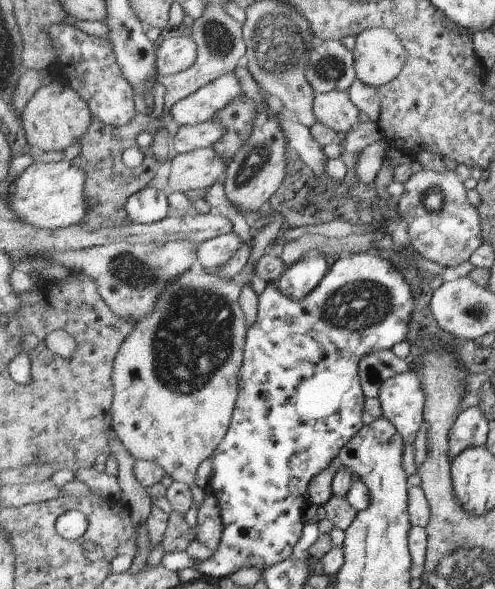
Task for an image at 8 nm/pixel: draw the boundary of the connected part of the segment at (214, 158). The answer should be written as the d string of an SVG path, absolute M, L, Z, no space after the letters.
M211 147L177 153L171 160L167 191L186 192L211 188L226 167L224 157Z

